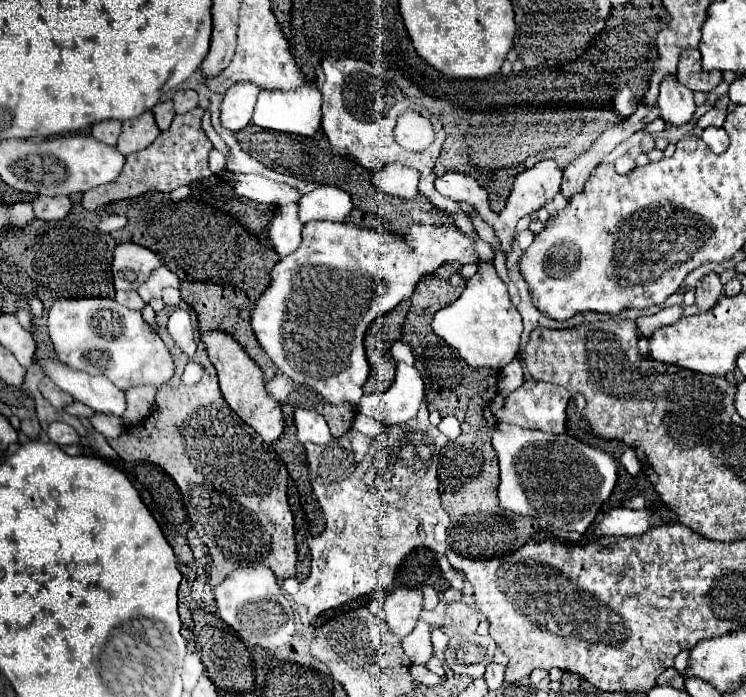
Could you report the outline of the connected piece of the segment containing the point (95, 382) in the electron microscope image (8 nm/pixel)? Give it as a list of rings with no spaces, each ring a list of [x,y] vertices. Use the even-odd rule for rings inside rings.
[[[33,360],[41,368],[45,376],[49,376],[61,390],[71,394],[75,400],[87,404],[95,412],[101,414],[113,414],[113,416],[123,416],[127,402],[125,402],[125,392],[117,388],[109,378],[105,376],[91,376],[83,370],[73,370],[63,362],[57,360]]]

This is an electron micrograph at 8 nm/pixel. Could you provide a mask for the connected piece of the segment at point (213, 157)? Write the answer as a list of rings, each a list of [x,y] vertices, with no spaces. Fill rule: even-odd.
[[[212,148],[209,152],[209,168],[213,174],[223,174],[223,164],[225,164],[225,154],[219,152],[217,148]]]

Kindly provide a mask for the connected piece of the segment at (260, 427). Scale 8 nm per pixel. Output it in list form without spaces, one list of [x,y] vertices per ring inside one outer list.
[[[209,330],[201,338],[207,346],[209,360],[217,368],[219,388],[227,398],[227,404],[241,416],[243,422],[253,426],[265,438],[267,444],[275,442],[283,432],[283,414],[279,402],[269,398],[269,394],[263,388],[263,370],[259,368],[259,364],[255,364],[249,358],[249,354],[241,348],[241,344],[225,330]]]

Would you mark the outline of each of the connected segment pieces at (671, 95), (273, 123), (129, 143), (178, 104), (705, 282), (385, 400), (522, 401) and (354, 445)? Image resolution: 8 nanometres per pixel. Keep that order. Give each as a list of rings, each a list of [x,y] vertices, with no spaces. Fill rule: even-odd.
[[[665,78],[665,82],[661,82],[657,106],[661,110],[661,118],[675,128],[689,124],[695,114],[693,92],[681,86],[677,78]]]
[[[305,82],[295,90],[261,90],[253,114],[253,124],[275,132],[295,134],[303,138],[313,138],[321,124],[321,92],[315,82]]]
[[[143,112],[139,118],[133,118],[129,122],[123,122],[123,132],[119,136],[117,150],[121,154],[133,154],[153,144],[153,140],[161,134],[161,130],[155,124],[155,118],[151,112]]]
[[[177,90],[173,96],[175,112],[185,114],[197,106],[197,92],[195,90]]]
[[[715,272],[707,274],[703,280],[697,282],[697,300],[695,300],[695,304],[699,306],[699,312],[711,310],[715,306],[715,302],[719,300],[721,288],[723,288],[723,284],[719,280],[719,274],[715,274]]]
[[[397,364],[393,386],[381,394],[365,394],[359,402],[359,412],[379,420],[385,426],[411,420],[425,394],[425,384],[415,366]]]
[[[527,380],[523,382],[515,392],[511,392],[505,398],[505,406],[499,410],[497,420],[499,422],[507,422],[507,424],[515,424],[521,428],[537,428],[543,432],[553,432],[553,434],[563,434],[567,428],[567,402],[569,402],[571,394],[557,384],[543,384],[537,380]]]
[[[353,421],[351,428],[348,431],[349,432],[346,432],[346,435],[351,444],[353,458],[355,458],[357,462],[360,462],[365,457],[365,454],[367,454],[371,440],[369,437],[358,433],[353,429]]]

